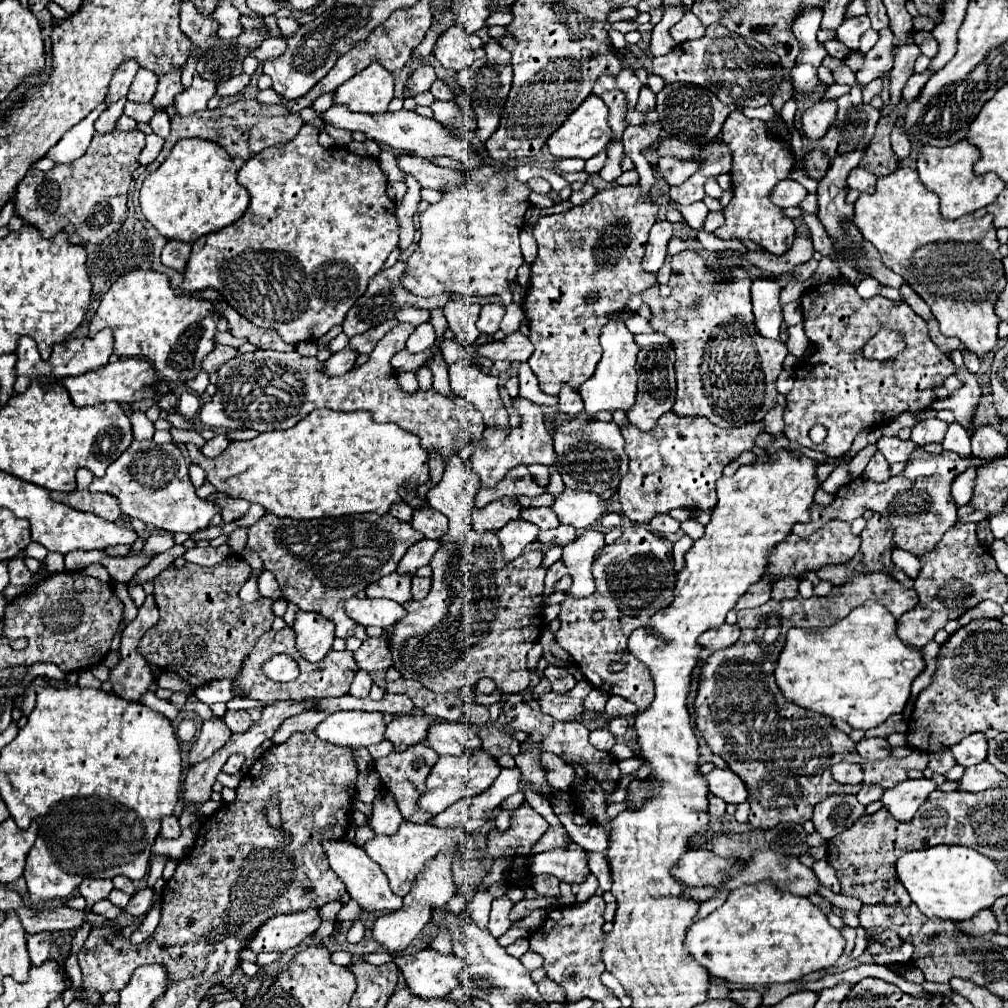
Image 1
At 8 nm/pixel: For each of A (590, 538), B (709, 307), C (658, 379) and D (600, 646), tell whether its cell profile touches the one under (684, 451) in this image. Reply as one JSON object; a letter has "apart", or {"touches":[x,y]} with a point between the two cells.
{"A":"apart","B":{"touches":[713,423]},"C":{"touches":[639,429]},"D":{"touches":[640,523]}}

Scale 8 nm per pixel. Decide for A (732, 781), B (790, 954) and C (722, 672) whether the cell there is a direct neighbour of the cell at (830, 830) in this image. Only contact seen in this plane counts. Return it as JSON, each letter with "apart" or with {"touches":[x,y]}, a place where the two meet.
{"A":"apart","B":"apart","C":{"touches":[826,798]}}

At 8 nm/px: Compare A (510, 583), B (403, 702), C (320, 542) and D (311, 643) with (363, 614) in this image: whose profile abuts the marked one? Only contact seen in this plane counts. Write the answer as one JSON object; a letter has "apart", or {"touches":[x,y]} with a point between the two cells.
{"A":{"touches":[399,619]},"B":"apart","C":{"touches":[346,612]},"D":"apart"}

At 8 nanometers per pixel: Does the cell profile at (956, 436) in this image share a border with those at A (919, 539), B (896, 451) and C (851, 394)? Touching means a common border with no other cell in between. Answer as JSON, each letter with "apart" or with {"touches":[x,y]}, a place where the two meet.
{"A":{"touches":[957,453]},"B":"apart","C":"apart"}

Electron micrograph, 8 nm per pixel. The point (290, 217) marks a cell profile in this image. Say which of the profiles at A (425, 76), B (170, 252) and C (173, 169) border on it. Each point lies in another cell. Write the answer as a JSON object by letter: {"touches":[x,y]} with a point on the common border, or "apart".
{"A":"apart","B":{"touches":[188,257]},"C":{"touches":[238,218]}}

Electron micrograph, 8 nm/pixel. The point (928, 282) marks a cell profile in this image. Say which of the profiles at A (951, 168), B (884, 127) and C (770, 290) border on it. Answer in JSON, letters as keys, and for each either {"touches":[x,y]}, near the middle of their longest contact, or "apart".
{"A":{"touches":[938,197]},"B":{"touches":[892,172]},"C":"apart"}

